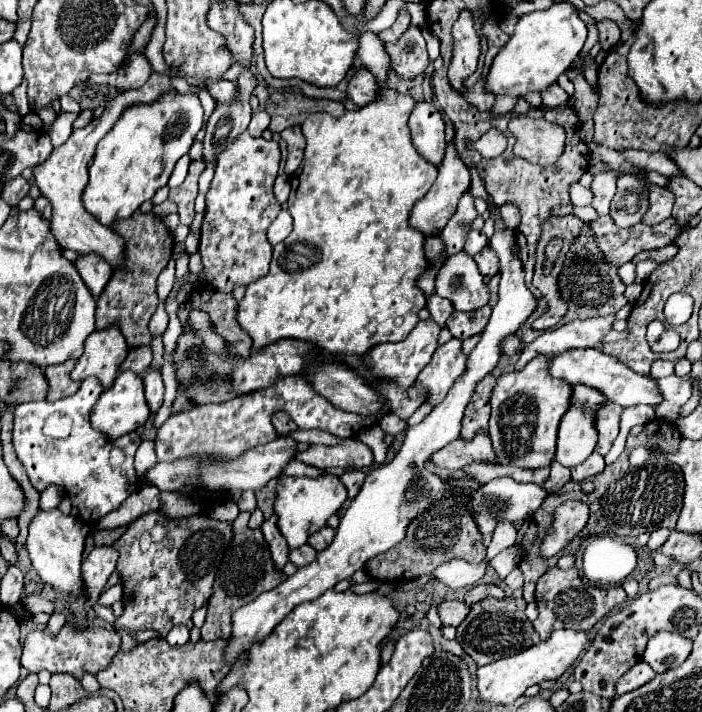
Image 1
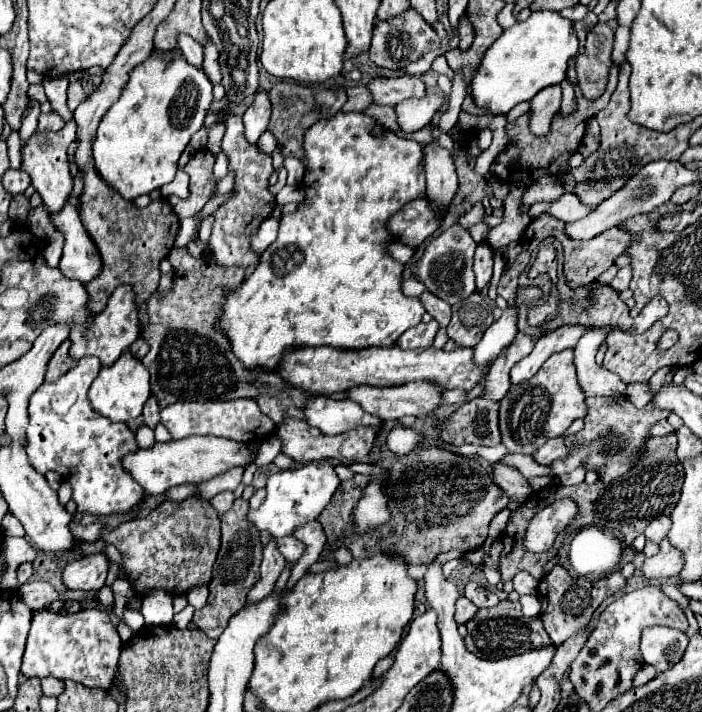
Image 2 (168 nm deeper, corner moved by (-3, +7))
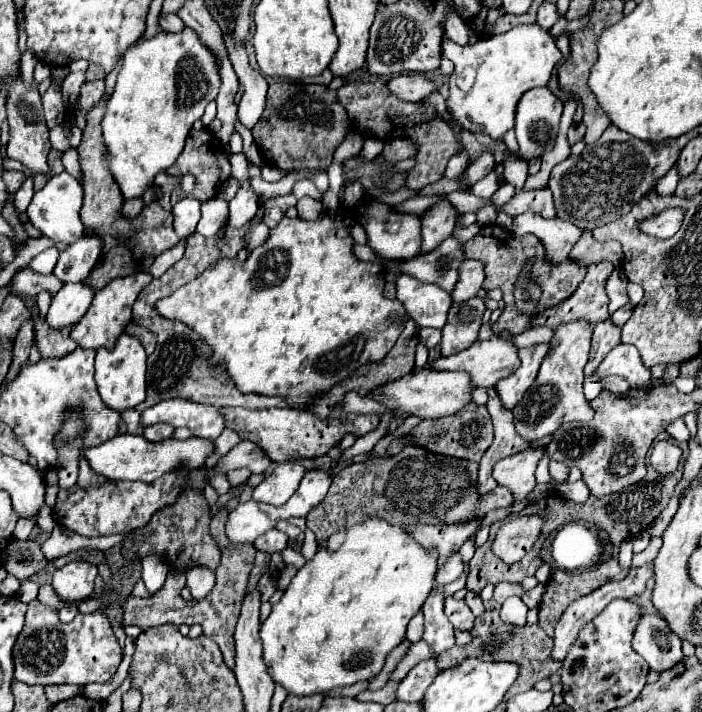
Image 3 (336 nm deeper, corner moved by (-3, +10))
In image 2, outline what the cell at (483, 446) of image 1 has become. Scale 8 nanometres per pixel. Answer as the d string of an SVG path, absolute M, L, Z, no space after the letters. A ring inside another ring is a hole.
M506 455L502 461L506 461L508 465L516 467L526 479L530 479L530 477L542 477L542 475L552 477L552 471L548 467L542 467L536 461L532 461L530 455Z

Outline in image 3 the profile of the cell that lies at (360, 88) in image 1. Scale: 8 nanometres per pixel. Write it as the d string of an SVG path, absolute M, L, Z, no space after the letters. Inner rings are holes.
M400 74L390 78L388 90L406 102L420 102L430 92L436 90L436 86L424 76L424 74Z

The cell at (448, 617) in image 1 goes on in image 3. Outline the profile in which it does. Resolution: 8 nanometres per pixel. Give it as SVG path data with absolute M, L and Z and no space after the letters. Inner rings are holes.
M446 598L444 612L452 622L452 626L458 630L470 630L474 626L474 614L466 602L456 602L454 598Z

